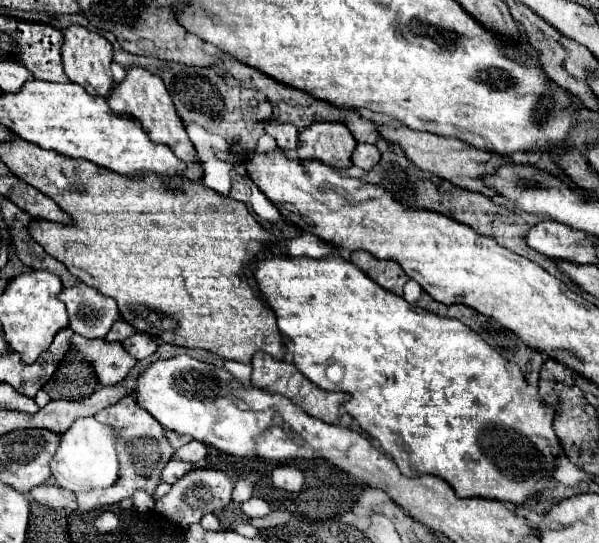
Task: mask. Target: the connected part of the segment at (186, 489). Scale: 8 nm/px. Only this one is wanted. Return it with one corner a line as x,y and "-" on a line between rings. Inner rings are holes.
192,469
184,473
170,489
168,495
156,501
156,511
168,517
178,527
188,527
192,523
200,523
200,519
208,513
224,509
230,503
234,483
232,479
220,469

